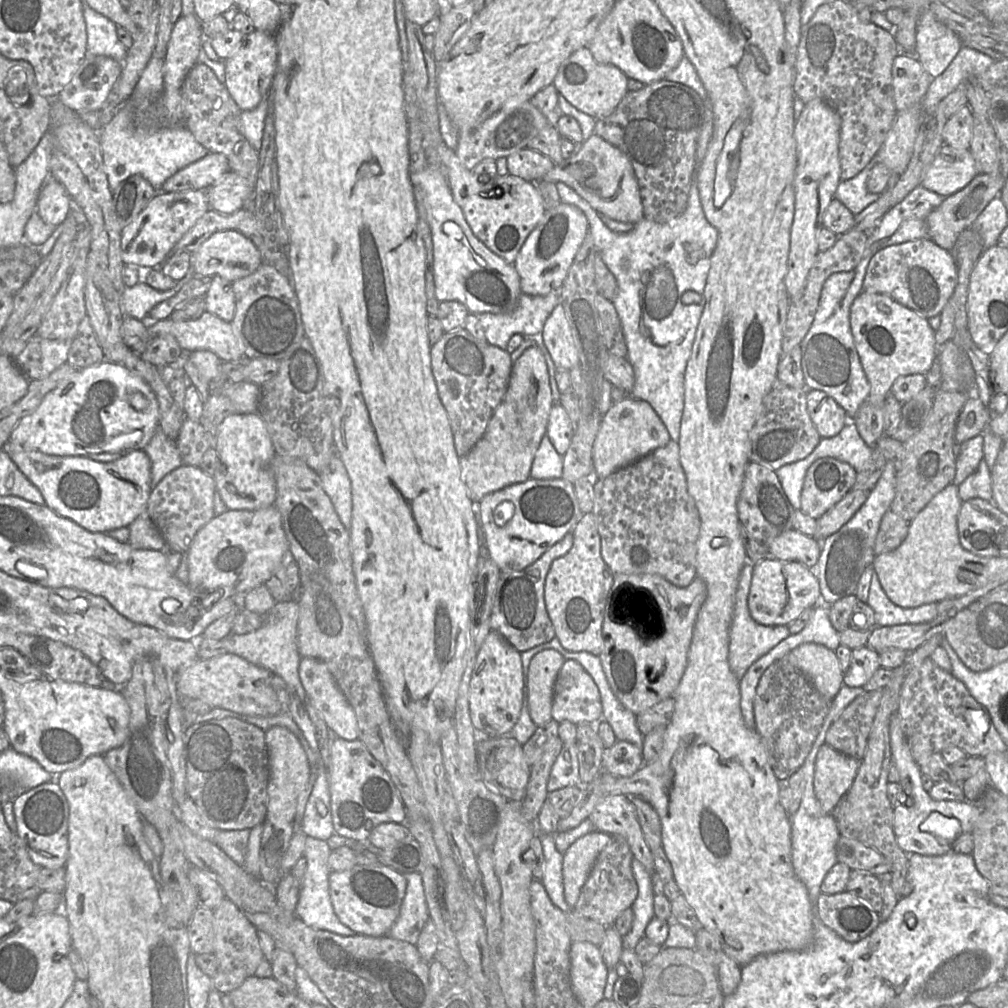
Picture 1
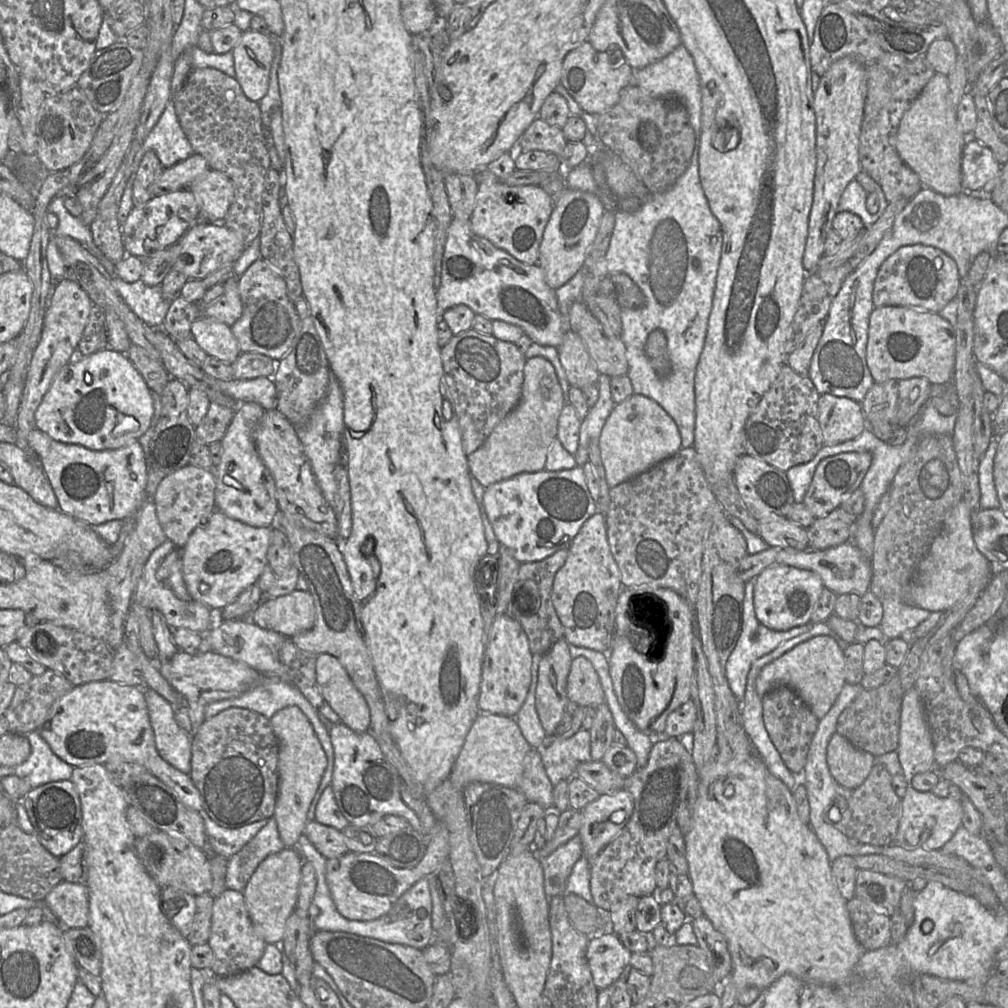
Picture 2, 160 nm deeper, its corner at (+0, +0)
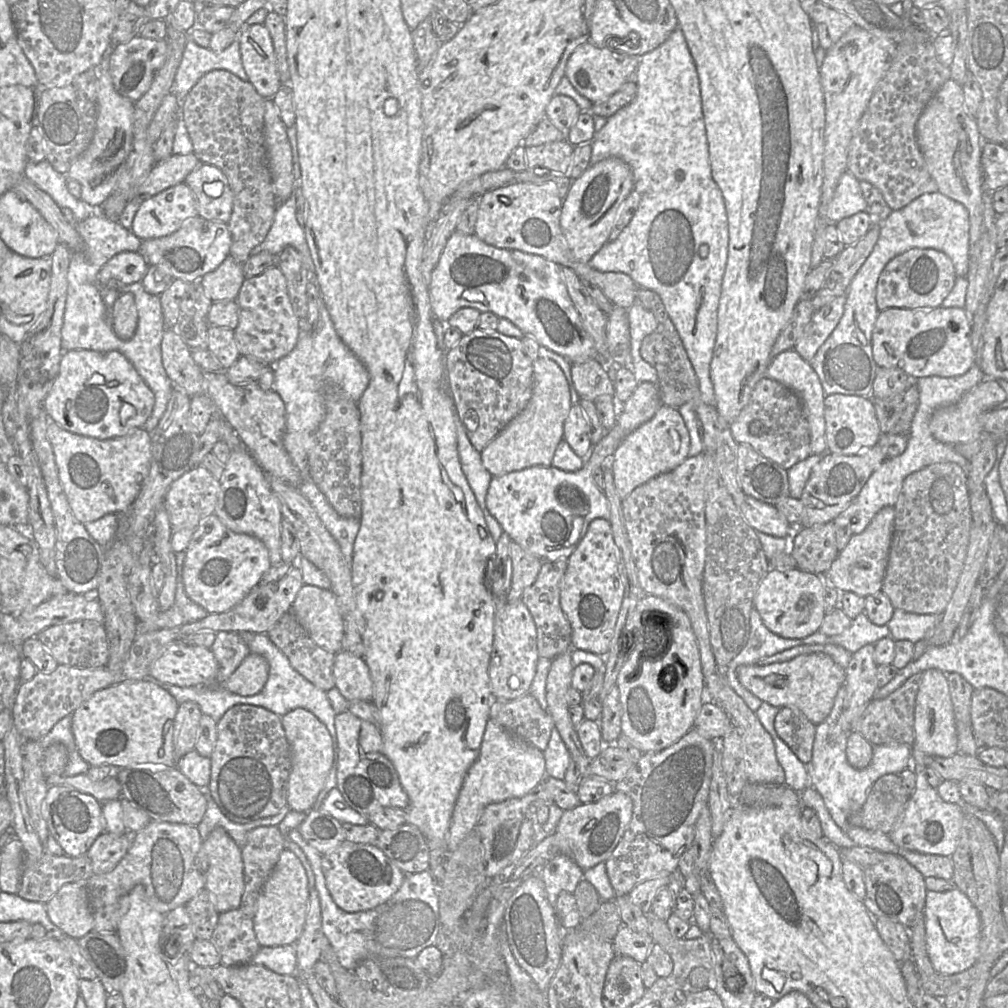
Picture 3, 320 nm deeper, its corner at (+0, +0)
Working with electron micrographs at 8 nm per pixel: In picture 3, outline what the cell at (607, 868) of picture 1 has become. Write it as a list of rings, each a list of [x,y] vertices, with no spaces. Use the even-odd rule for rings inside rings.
[[[691,729],[669,747],[657,752],[643,753],[626,776],[613,784],[614,791],[627,794],[633,805],[631,820],[611,856],[605,861],[615,897],[627,895],[641,882],[670,875],[677,870],[682,855],[694,839],[695,825],[701,810],[708,807],[715,747],[714,740],[704,737],[696,729]]]

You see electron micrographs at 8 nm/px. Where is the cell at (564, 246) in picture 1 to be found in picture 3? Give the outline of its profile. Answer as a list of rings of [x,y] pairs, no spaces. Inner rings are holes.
[[[615,157],[604,159],[572,181],[563,200],[560,227],[574,257],[588,263],[608,242],[609,235],[618,217],[618,209],[634,187],[629,165]]]

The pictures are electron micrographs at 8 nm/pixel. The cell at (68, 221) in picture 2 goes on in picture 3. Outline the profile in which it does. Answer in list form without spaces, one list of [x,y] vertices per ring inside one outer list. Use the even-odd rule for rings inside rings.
[[[48,161],[27,162],[24,177],[47,193],[60,208],[70,209],[77,222],[85,220],[92,214],[89,206],[69,192],[67,176],[57,172]]]

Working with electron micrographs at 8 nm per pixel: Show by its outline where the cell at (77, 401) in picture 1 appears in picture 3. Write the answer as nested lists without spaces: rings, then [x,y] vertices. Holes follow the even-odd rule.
[[[71,350],[63,352],[58,374],[44,399],[43,408],[49,419],[63,429],[78,435],[105,440],[125,436],[132,430],[143,427],[152,413],[154,404],[153,392],[122,353]],[[96,373],[104,376],[107,382],[114,381],[117,386],[109,388],[104,384],[93,384],[92,376]]]

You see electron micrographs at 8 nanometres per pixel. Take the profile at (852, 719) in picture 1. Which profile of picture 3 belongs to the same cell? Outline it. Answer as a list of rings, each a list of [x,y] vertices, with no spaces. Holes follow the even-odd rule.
[[[923,673],[908,678],[897,690],[883,699],[872,699],[861,716],[853,723],[852,732],[863,736],[872,746],[912,745],[914,741],[915,702]]]

